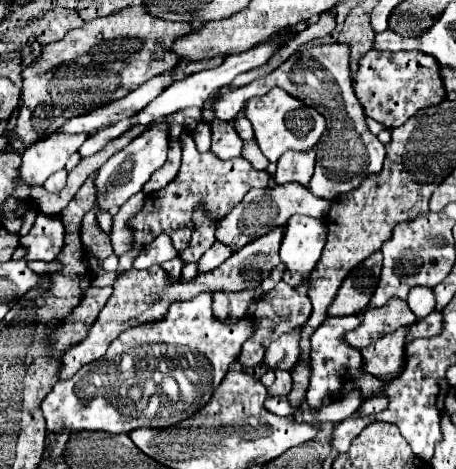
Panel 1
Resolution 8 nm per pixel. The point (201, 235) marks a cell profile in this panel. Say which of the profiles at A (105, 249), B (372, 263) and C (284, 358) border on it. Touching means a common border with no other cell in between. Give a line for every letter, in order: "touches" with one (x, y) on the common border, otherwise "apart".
A: apart
B: apart
C: apart

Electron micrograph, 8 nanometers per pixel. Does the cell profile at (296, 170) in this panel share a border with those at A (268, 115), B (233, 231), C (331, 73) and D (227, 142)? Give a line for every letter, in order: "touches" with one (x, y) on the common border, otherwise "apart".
A: touches (293, 151)
B: touches (292, 182)
C: touches (313, 168)
D: apart

